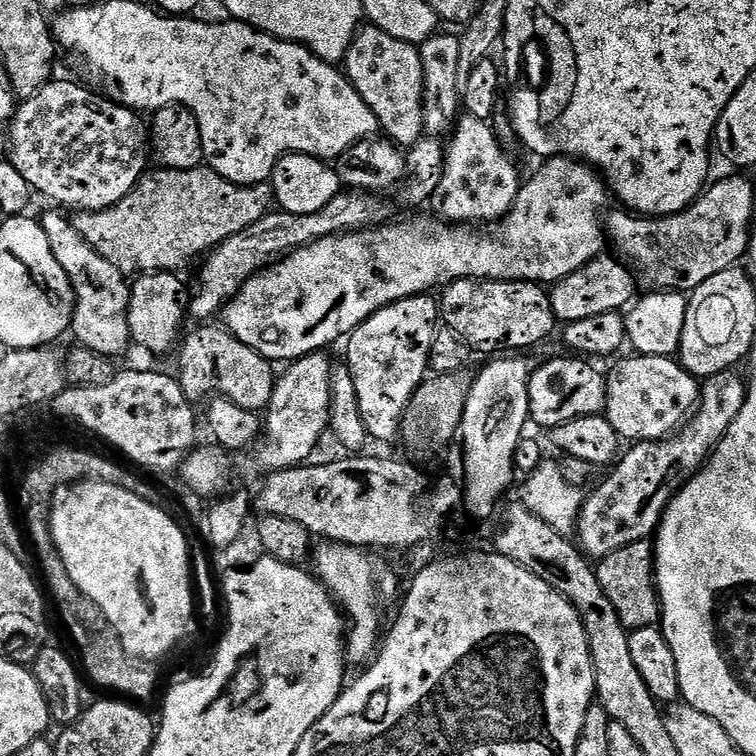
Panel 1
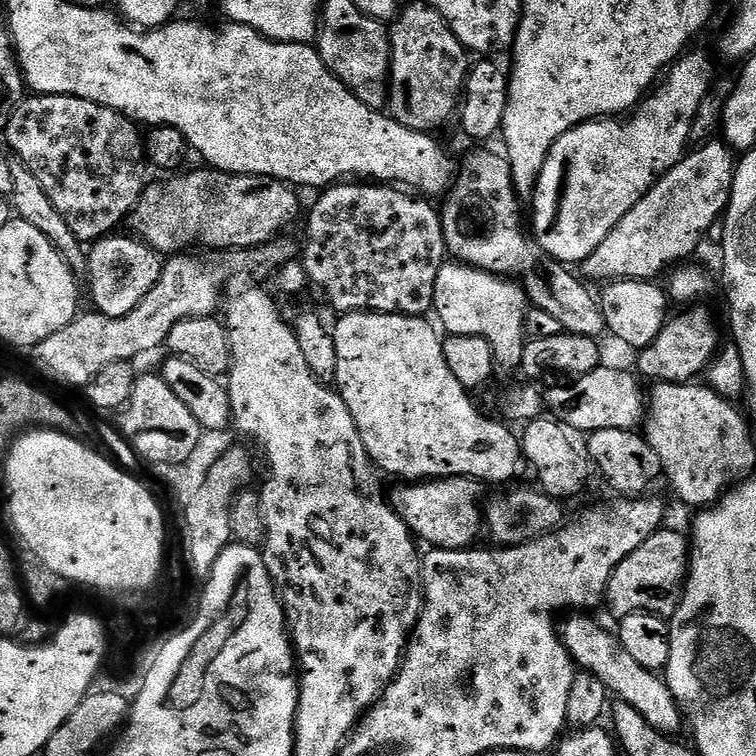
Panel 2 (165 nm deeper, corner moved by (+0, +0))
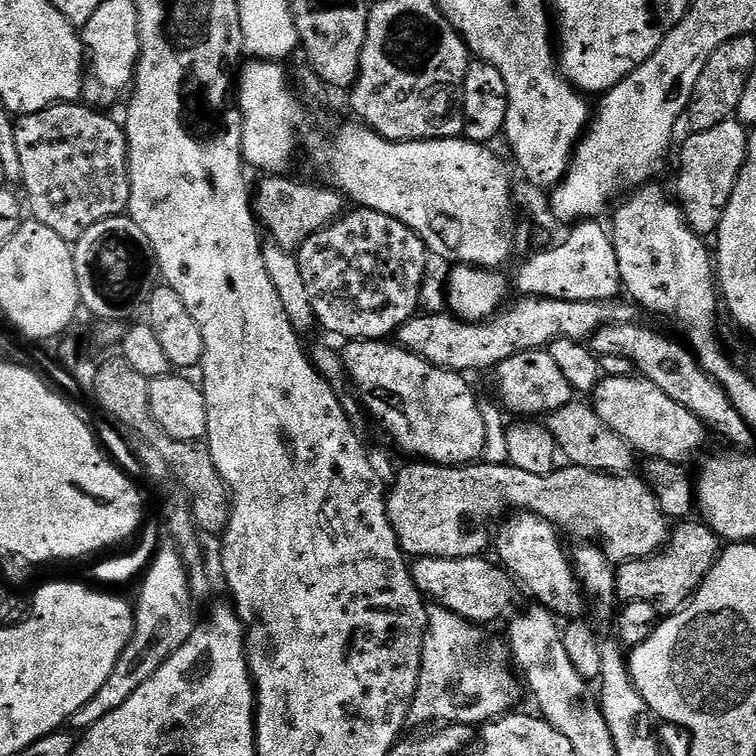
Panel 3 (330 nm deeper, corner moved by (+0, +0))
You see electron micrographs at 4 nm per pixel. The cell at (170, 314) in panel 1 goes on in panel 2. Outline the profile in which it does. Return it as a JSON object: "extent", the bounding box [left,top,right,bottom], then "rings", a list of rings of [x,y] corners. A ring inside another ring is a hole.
{"extent":[86,234,164,318],"rings":[[[109,234],[95,241],[86,252],[88,292],[92,295],[91,307],[103,316],[122,318],[154,290],[164,269],[161,253],[135,235]]]}

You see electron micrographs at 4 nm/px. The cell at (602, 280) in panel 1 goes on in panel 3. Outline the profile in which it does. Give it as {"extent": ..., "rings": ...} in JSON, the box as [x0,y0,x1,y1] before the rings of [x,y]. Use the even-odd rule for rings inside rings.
{"extent":[674,118,749,238],"rings":[[[735,118],[719,122],[718,126],[702,133],[686,135],[680,148],[680,177],[676,180],[674,196],[689,228],[701,238],[719,233],[724,211],[734,194],[744,160],[748,157],[749,135],[749,129]]]}

